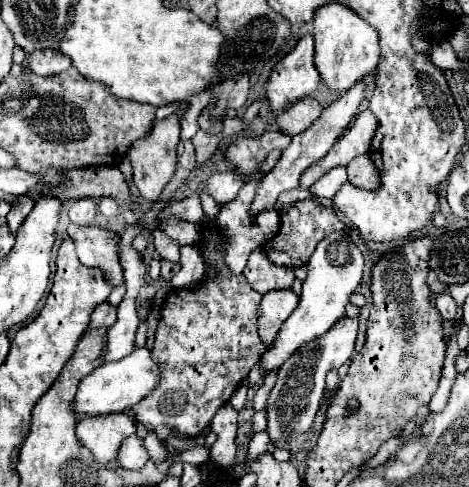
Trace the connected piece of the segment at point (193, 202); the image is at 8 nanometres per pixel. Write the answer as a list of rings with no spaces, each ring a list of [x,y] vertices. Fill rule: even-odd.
[[[192,193],[190,197],[186,197],[186,199],[182,199],[182,201],[170,203],[168,209],[164,209],[164,213],[160,215],[160,223],[162,223],[162,221],[168,221],[172,215],[174,215],[176,219],[182,219],[182,221],[198,223],[198,221],[202,219],[202,207],[200,207],[198,195]]]

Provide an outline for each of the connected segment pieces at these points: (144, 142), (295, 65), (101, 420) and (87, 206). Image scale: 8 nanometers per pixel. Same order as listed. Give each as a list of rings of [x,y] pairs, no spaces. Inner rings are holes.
[[[174,111],[166,119],[156,119],[152,123],[152,129],[148,131],[148,137],[134,141],[134,145],[130,147],[128,159],[132,161],[132,169],[134,169],[132,181],[144,199],[148,199],[148,201],[160,199],[162,189],[172,179],[172,175],[176,171],[176,145],[178,145],[178,141],[180,141],[180,119],[178,119],[178,111]]]
[[[304,35],[298,45],[276,63],[268,81],[268,101],[276,111],[304,99],[320,85],[320,75],[314,65],[314,39]]]
[[[112,413],[108,417],[82,417],[76,435],[88,447],[96,461],[108,463],[116,459],[120,443],[136,433],[136,421],[126,413]]]
[[[78,199],[68,209],[68,215],[70,215],[70,221],[76,225],[92,225],[96,215],[96,203],[90,199]]]

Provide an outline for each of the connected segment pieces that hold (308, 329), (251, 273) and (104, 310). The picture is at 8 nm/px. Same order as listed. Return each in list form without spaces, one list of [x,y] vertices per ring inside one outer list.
[[[332,233],[326,239],[322,239],[312,253],[308,261],[308,277],[302,285],[300,303],[294,309],[294,313],[284,321],[280,333],[276,335],[276,341],[266,349],[266,353],[260,355],[260,371],[262,377],[268,377],[270,371],[280,369],[296,349],[308,345],[308,341],[316,341],[316,337],[322,337],[340,321],[340,317],[346,317],[346,305],[350,303],[350,295],[356,291],[356,287],[362,281],[362,269],[364,269],[364,257],[360,249],[348,241],[342,233]]]
[[[260,247],[252,251],[244,275],[252,289],[256,289],[262,295],[276,289],[290,289],[294,283],[294,271],[286,267],[276,267],[270,261],[266,261]]]
[[[104,301],[104,303],[100,303],[100,305],[94,309],[92,321],[90,321],[90,329],[92,329],[92,327],[94,327],[94,329],[100,329],[100,327],[110,329],[114,323],[116,323],[116,307],[112,307],[112,305],[108,305],[108,303]]]

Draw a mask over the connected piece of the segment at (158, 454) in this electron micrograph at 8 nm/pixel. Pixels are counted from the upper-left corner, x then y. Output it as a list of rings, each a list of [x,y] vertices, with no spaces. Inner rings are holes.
[[[148,431],[148,437],[144,439],[144,447],[146,447],[146,451],[148,451],[150,461],[154,461],[156,465],[160,465],[160,463],[166,461],[166,447],[164,447],[162,441],[158,441],[158,439],[154,437],[152,431]]]

